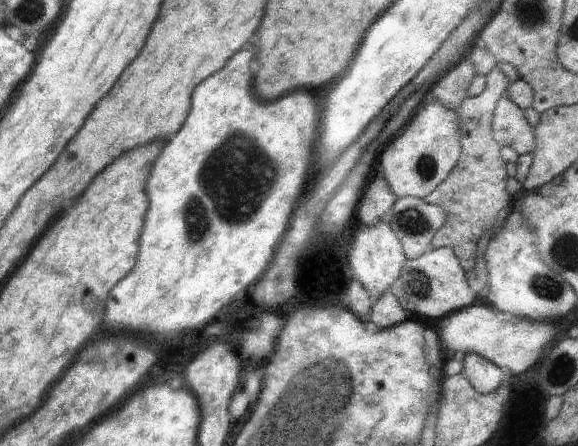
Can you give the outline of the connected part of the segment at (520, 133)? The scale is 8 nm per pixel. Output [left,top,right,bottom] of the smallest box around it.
[496,93,535,156]

